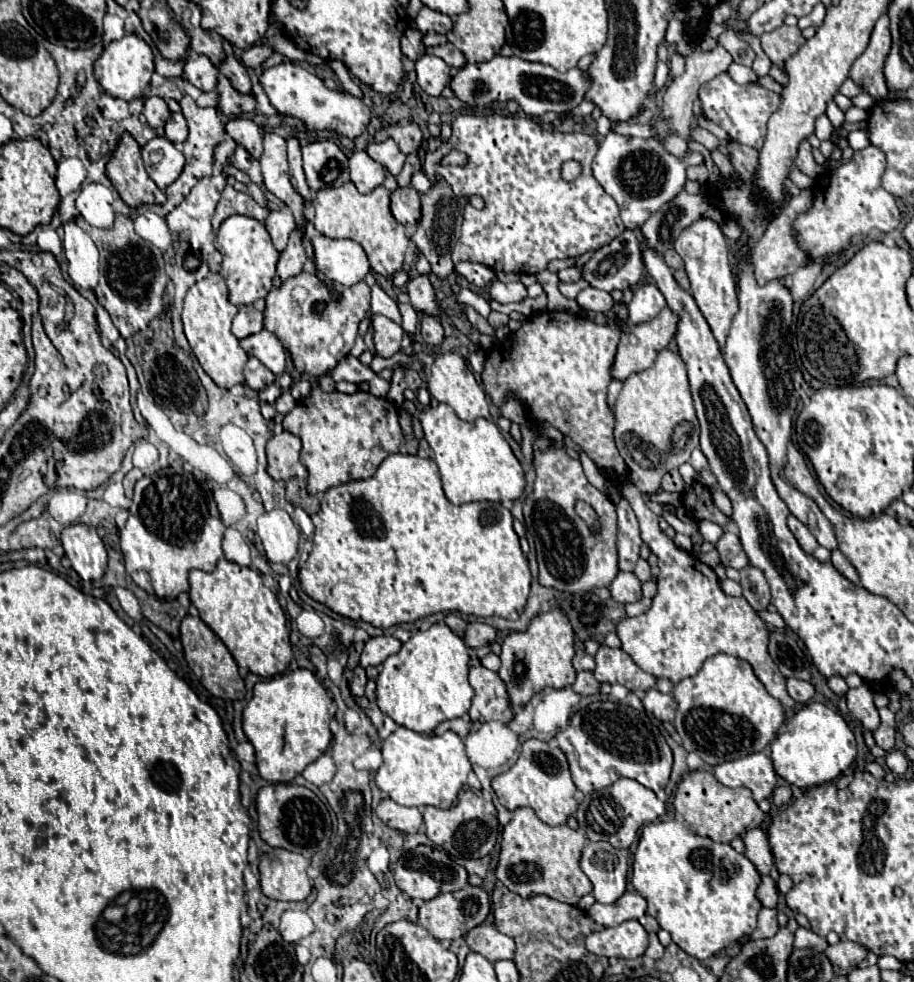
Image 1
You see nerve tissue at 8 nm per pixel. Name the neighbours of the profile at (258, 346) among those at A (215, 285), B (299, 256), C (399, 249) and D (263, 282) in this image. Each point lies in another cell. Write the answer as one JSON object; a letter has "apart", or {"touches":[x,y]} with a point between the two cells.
{"A":{"touches":[243,348]},"B":"apart","C":"apart","D":"apart"}

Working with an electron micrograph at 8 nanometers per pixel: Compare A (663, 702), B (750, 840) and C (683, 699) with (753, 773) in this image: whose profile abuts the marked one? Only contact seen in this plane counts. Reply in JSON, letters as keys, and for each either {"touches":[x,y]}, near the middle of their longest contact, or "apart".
{"A":"apart","B":"apart","C":{"touches":[737,758]}}

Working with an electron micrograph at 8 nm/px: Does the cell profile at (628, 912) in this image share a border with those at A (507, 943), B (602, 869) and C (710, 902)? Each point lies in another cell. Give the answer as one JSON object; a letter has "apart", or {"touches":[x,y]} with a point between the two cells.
{"A":"apart","B":{"touches":[608,903]},"C":{"touches":[643,897]}}

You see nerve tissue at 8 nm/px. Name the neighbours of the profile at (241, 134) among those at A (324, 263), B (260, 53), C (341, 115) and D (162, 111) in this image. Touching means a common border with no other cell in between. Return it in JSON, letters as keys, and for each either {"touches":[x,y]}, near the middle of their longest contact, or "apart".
{"A":"apart","B":"apart","C":"apart","D":"apart"}

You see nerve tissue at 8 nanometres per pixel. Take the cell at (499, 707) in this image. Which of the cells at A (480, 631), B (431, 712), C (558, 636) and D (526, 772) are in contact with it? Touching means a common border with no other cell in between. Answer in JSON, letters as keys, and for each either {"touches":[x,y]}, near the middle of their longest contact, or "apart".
{"A":"apart","B":{"touches":[472,689]},"C":{"touches":[506,691]},"D":"apart"}

